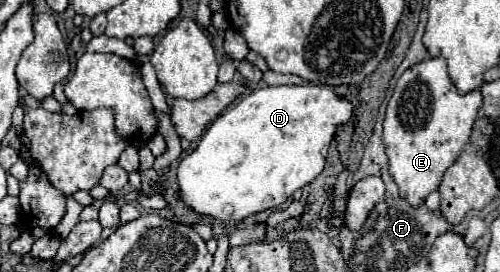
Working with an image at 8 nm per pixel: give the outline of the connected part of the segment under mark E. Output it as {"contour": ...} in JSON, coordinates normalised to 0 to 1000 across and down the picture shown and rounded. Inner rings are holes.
{"contour":[[[852,210],[804,268],[772,393],[764,511],[780,585],[780,643],[800,695],[800,724],[824,761],[844,754],[848,732],[876,695],[888,629],[916,585],[924,540],[936,526],[960,386],[964,349],[956,335],[928,357],[916,349],[884,210]]]}

